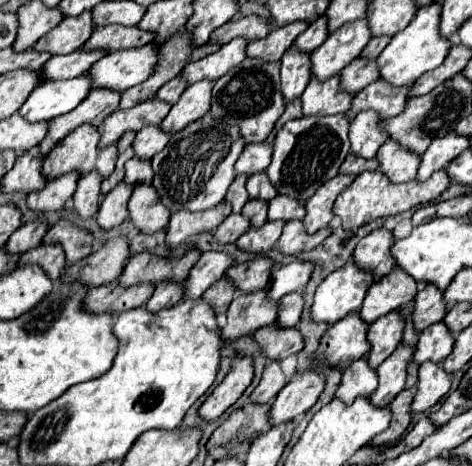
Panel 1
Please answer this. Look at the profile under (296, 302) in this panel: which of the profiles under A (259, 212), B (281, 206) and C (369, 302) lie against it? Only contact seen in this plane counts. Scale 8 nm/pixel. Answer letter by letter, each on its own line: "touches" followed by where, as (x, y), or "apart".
A: apart
B: apart
C: apart

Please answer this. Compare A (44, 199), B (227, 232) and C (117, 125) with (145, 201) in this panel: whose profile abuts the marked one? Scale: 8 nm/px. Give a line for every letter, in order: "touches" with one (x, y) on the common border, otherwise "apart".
A: apart
B: apart
C: apart

